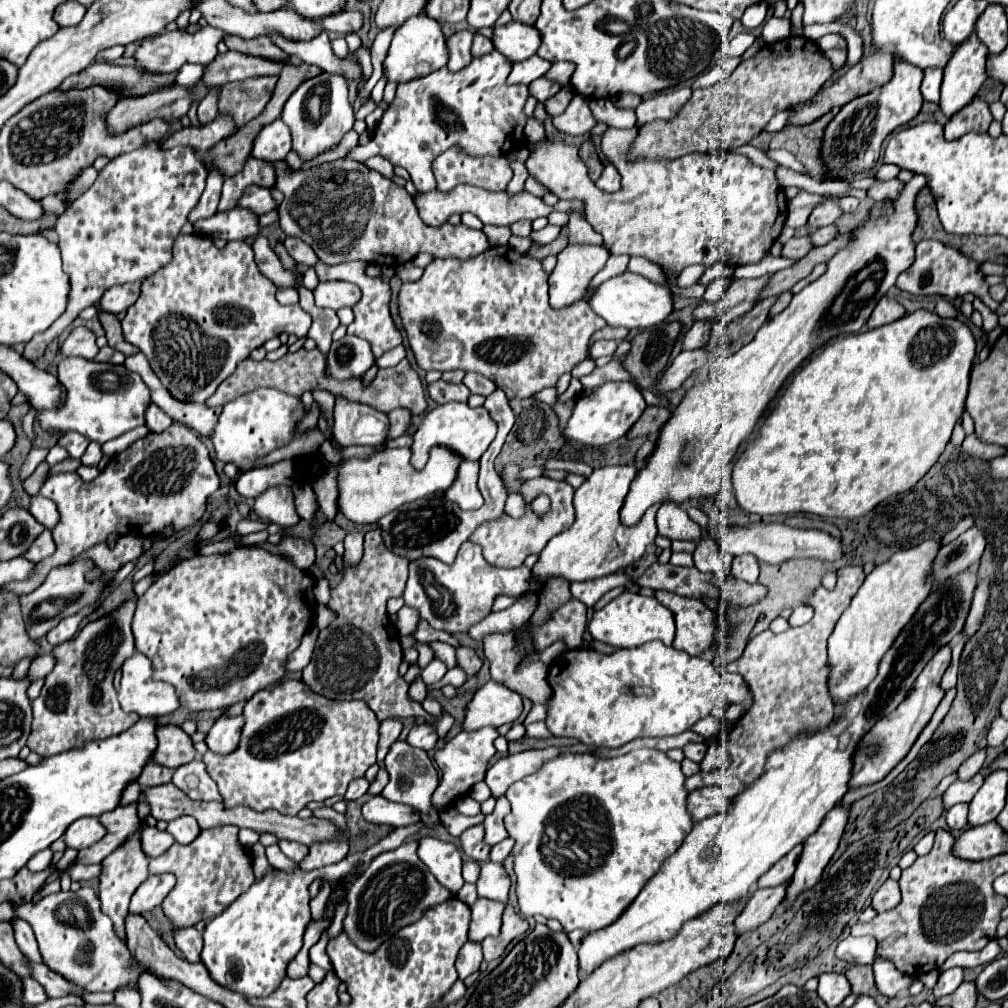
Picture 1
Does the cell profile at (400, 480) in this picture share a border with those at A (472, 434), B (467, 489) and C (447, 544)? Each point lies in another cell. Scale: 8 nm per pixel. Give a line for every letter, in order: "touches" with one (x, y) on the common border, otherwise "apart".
A: touches (428, 455)
B: touches (455, 479)
C: touches (407, 503)

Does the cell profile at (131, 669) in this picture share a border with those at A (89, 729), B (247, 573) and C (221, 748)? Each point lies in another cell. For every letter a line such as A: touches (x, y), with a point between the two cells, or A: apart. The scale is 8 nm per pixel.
A: touches (122, 708)
B: touches (160, 680)
C: apart

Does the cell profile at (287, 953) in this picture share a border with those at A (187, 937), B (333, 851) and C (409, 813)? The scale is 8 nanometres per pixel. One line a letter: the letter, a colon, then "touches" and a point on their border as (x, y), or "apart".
A: touches (202, 947)
B: touches (321, 867)
C: touches (407, 824)

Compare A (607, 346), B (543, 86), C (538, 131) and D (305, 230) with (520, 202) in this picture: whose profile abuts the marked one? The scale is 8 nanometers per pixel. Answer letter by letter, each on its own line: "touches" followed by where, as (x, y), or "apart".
A: apart
B: apart
C: apart
D: touches (421, 218)

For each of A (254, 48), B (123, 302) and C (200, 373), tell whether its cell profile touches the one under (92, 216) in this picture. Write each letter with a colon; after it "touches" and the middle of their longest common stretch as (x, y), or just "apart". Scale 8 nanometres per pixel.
A: apart
B: touches (117, 285)
C: touches (167, 263)

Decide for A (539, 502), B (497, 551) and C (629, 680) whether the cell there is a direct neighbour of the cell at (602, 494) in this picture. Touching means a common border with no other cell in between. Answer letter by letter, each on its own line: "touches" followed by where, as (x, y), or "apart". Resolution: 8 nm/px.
A: apart
B: touches (568, 528)
C: apart

